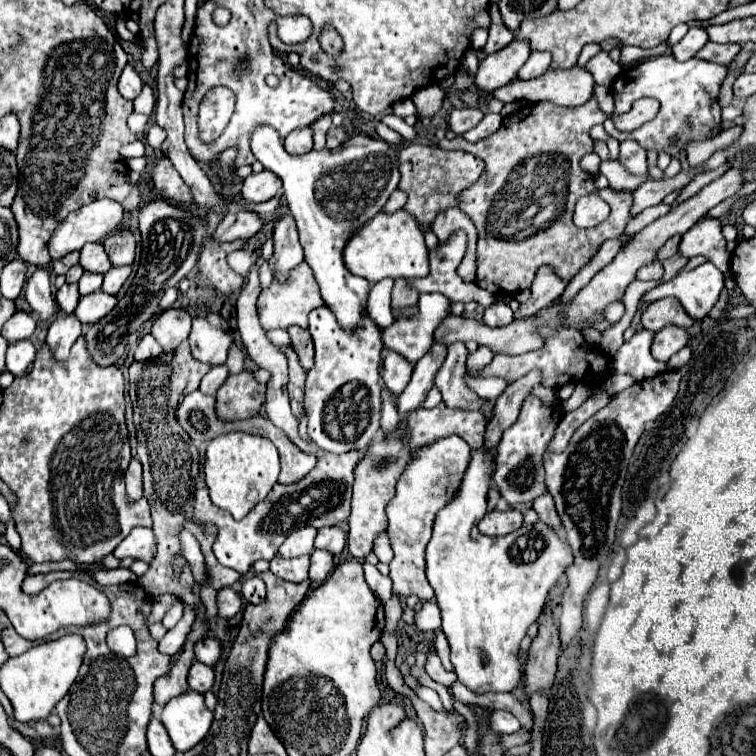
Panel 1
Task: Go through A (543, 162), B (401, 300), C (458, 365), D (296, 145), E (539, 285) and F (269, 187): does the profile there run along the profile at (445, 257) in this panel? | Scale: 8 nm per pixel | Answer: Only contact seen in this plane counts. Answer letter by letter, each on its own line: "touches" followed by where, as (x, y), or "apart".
A: touches (484, 289)
B: touches (411, 287)
C: apart
D: apart
E: apart
F: apart

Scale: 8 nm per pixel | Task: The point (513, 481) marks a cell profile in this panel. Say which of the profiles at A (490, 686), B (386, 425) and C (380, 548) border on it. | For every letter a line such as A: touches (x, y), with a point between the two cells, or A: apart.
A: touches (492, 468)
B: apart
C: apart

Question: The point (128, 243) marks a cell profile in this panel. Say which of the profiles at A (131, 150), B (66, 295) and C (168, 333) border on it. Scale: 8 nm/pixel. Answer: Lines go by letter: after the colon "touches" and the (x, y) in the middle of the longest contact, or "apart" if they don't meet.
A: apart
B: apart
C: apart

